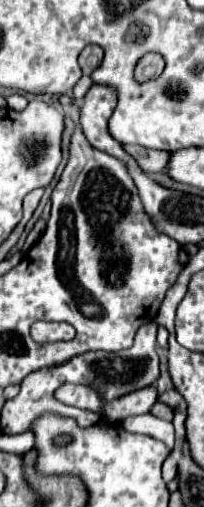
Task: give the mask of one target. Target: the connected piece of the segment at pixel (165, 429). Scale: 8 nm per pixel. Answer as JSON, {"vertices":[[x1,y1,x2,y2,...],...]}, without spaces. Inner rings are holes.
{"vertices":[[137,414,137,416,129,416,123,422,123,428,129,432,137,432,137,434,147,434,151,438,161,440,169,450,173,450,173,424,167,420,161,420,153,414]]}

